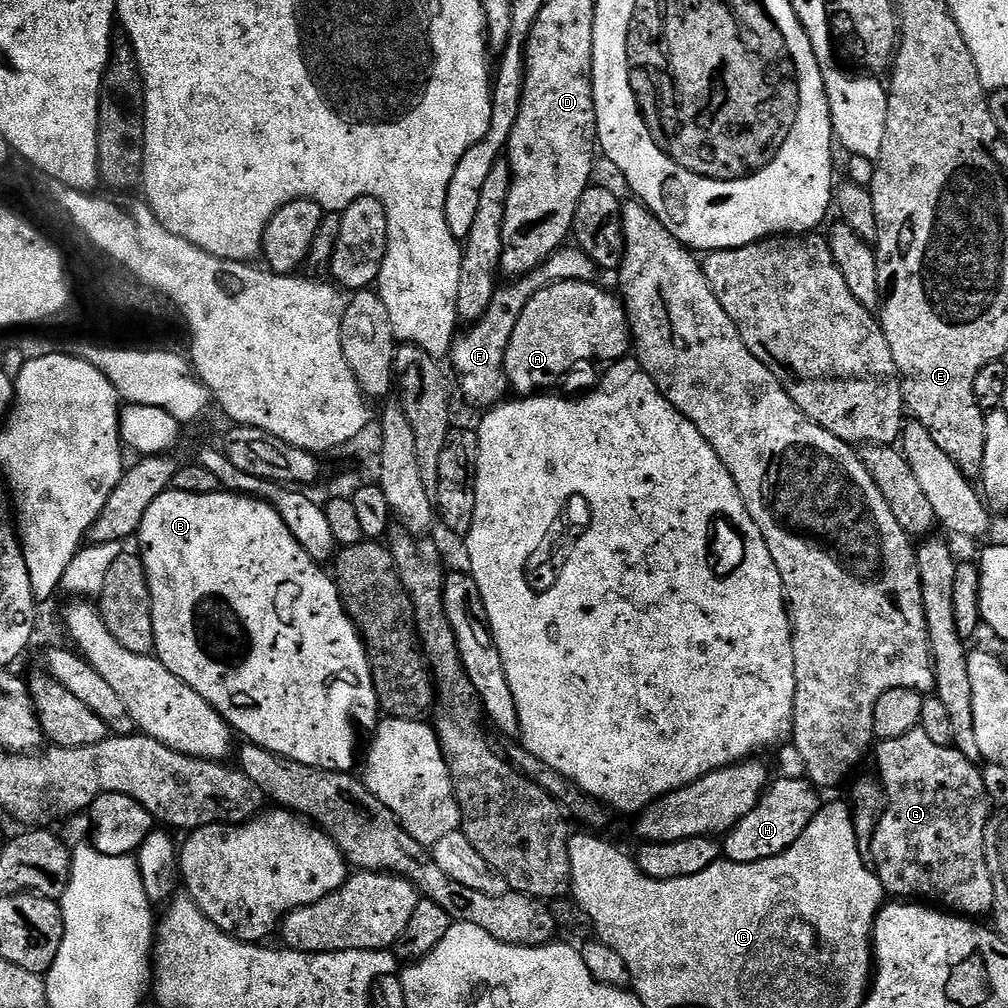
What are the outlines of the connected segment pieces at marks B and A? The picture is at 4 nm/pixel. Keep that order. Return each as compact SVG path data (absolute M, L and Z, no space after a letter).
M169 490L150 502L150 510L146 510L146 518L142 518L139 540L138 555L146 570L154 614L154 655L164 663L166 670L182 678L182 682L193 688L228 723L229 728L239 735L241 732L245 741L262 746L276 756L302 762L302 766L351 773L352 767L358 764L358 757L352 753L352 720L360 720L365 730L372 730L382 719L368 651L364 648L360 632L348 617L335 579L329 573L327 576L325 569L316 564L306 550L302 550L298 538L290 534L278 510L265 500L257 500L255 496L238 496L235 492L221 490L214 494L186 494Z
M563 280L547 284L522 310L510 346L506 346L504 378L517 397L548 394L564 384L572 368L597 360L600 366L615 364L629 355L634 341L628 331L628 313L615 291L607 292L596 282Z

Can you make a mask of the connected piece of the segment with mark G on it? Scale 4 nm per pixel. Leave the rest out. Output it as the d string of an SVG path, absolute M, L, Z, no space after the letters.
M915 728L910 730L910 734L902 734L902 738L890 738L889 740L881 740L875 745L874 756L876 752L876 768L878 773L878 781L883 788L885 805L884 813L882 813L877 828L874 830L873 836L873 858L871 867L874 869L876 877L882 882L885 893L892 898L911 898L916 902L931 902L936 906L943 906L945 909L951 910L953 913L959 914L965 918L984 918L980 916L988 916L992 911L994 902L994 886L990 878L990 870L986 866L986 858L984 857L984 831L988 825L988 817L990 815L990 801L984 792L984 774L977 767L973 760L966 758L955 746L947 748L946 746L938 746L938 742L932 741L926 735L926 730Z

